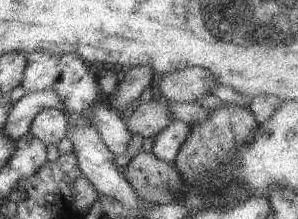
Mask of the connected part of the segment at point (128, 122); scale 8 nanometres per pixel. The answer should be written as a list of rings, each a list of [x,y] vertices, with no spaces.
[[[161,97],[149,100],[134,107],[131,115],[124,121],[127,133],[138,133],[143,138],[155,137],[173,121],[168,110],[168,103]]]

